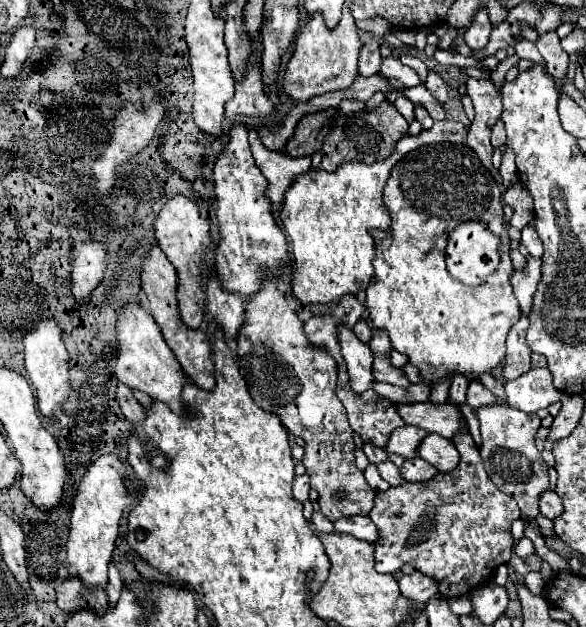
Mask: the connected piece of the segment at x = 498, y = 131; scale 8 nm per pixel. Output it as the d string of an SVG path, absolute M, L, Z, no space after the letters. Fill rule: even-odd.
M499 119L499 121L495 123L495 127L493 127L491 143L493 143L493 147L495 147L495 149L497 149L497 147L503 147L503 145L505 145L505 127L503 127L501 119Z

